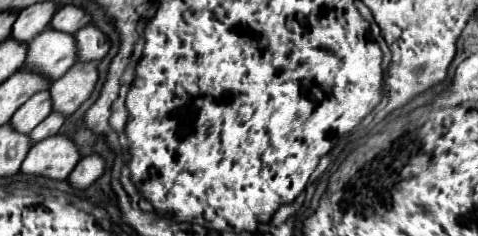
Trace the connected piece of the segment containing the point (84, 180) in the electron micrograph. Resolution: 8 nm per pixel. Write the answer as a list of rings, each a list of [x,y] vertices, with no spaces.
[[[89,154],[85,158],[79,160],[79,164],[75,166],[75,170],[69,174],[69,182],[79,188],[85,190],[87,186],[91,186],[97,178],[101,178],[105,172],[105,160],[99,154]]]

